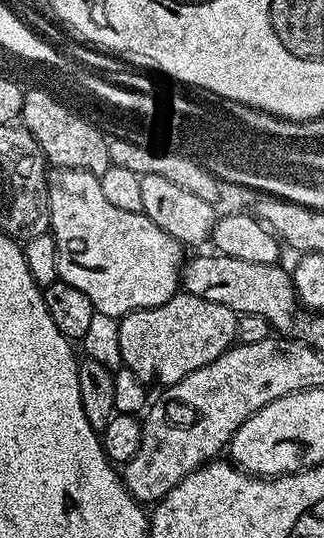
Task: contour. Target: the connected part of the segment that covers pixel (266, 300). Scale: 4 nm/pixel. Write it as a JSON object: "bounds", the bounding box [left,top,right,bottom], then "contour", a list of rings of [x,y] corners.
{"bounds":[181,254,297,334],"contour":[[[218,254],[195,256],[186,261],[181,277],[182,291],[209,302],[221,302],[236,314],[259,315],[279,334],[291,334],[295,328],[297,297],[291,272],[279,264],[241,262],[241,258],[229,258]]]}

